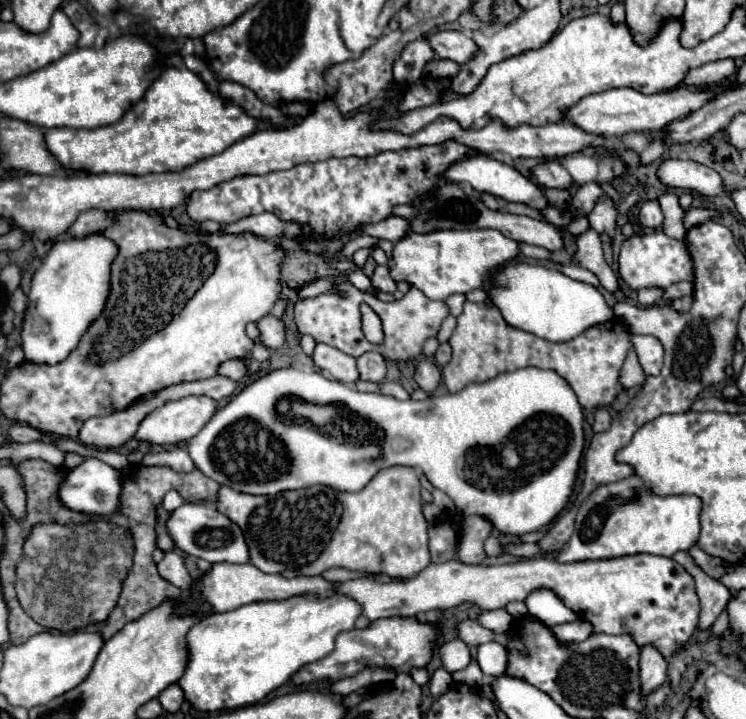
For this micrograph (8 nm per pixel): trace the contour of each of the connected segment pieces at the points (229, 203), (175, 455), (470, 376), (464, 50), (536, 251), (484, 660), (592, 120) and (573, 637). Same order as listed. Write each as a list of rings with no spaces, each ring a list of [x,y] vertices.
[[[451,139],[451,143],[441,143],[439,147],[405,147],[403,151],[383,151],[383,155],[367,159],[329,159],[305,163],[289,171],[241,175],[209,191],[193,191],[187,201],[187,213],[197,223],[209,219],[235,223],[249,215],[273,213],[287,223],[309,225],[311,241],[341,239],[363,225],[385,219],[393,207],[423,197],[439,183],[447,167],[477,153]]]
[[[169,445],[157,453],[147,453],[141,461],[141,467],[171,467],[173,471],[191,471],[195,463],[183,445]]]
[[[465,301],[465,309],[457,317],[457,327],[455,327],[455,331],[453,331],[451,339],[449,339],[449,345],[453,349],[453,357],[443,367],[443,381],[445,381],[445,385],[447,385],[447,389],[451,393],[457,393],[463,387],[467,387],[469,383],[485,383],[487,379],[495,379],[501,373],[517,371],[517,369],[523,369],[523,367],[553,369],[571,385],[571,389],[575,391],[575,395],[577,395],[577,399],[579,399],[583,409],[605,407],[605,405],[613,403],[615,397],[623,391],[623,385],[619,383],[619,371],[621,371],[621,367],[625,363],[627,351],[633,349],[633,343],[631,343],[629,337],[631,337],[631,331],[627,327],[627,323],[623,323],[623,319],[611,319],[607,323],[601,323],[601,325],[585,329],[581,335],[577,335],[571,341],[551,343],[551,341],[539,339],[539,337],[535,337],[531,333],[525,333],[525,331],[509,327],[495,307],[487,307],[485,303]]]
[[[437,31],[427,37],[439,59],[451,59],[457,63],[467,63],[471,51],[475,51],[475,41],[461,31]]]
[[[521,243],[519,245],[519,253],[527,259],[541,259],[541,261],[549,261],[551,259],[551,253],[543,247],[535,247],[535,245],[527,245],[527,243]]]
[[[495,641],[479,645],[477,663],[487,677],[499,677],[507,673],[507,649]]]
[[[675,87],[671,91],[653,95],[643,95],[635,89],[609,89],[605,93],[583,97],[575,107],[567,111],[567,121],[585,129],[587,133],[607,137],[621,137],[631,131],[659,131],[669,121],[691,115],[713,97],[715,97],[713,91],[689,91],[687,87]]]
[[[577,619],[573,623],[551,627],[551,633],[555,635],[555,639],[559,639],[559,643],[581,643],[591,635],[591,623]]]

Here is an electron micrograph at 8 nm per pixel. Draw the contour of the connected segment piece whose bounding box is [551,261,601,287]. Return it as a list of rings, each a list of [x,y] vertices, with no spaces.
[[[551,261],[551,265],[553,265],[555,269],[561,269],[565,275],[569,275],[569,277],[573,277],[573,279],[577,279],[577,281],[591,283],[593,287],[601,287],[601,283],[599,283],[597,275],[595,275],[595,273],[591,273],[591,271],[587,271],[587,269],[581,269],[581,267],[577,267],[577,265],[563,265],[563,263],[553,263],[553,261]]]

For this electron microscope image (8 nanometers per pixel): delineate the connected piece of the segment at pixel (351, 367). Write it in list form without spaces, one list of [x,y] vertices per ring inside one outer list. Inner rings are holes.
[[[317,343],[315,353],[313,353],[313,361],[319,369],[325,369],[331,373],[333,379],[341,381],[341,383],[357,383],[359,381],[359,371],[355,367],[355,359],[347,353],[341,353],[335,347]]]

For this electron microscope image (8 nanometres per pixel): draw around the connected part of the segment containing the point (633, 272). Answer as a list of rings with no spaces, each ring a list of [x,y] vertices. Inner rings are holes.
[[[647,231],[641,235],[629,237],[621,245],[619,273],[631,289],[669,287],[671,283],[677,283],[677,281],[691,281],[693,279],[693,265],[691,265],[685,241],[671,239],[663,231]]]

